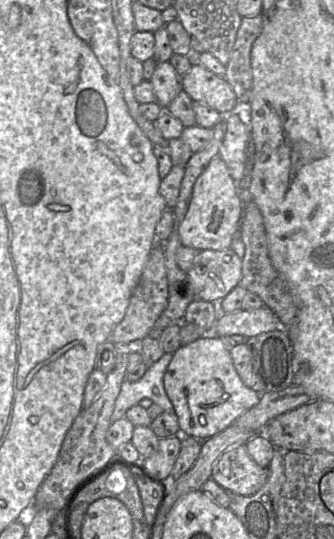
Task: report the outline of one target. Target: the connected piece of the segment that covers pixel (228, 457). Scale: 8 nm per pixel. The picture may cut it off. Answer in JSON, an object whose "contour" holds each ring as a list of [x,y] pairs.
{"contour":[[[243,444],[228,449],[220,456],[214,464],[211,478],[229,493],[252,495],[265,485],[268,476],[269,469],[259,466],[249,455],[246,444]]]}

